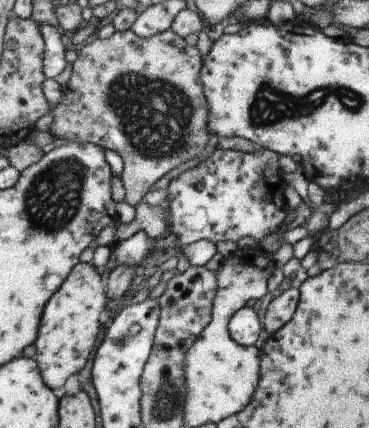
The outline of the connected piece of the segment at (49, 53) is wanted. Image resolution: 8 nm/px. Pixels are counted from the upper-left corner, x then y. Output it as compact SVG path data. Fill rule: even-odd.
M39 22L38 30L43 38L43 58L41 59L41 72L45 79L52 79L62 72L67 62L65 62L65 48L60 36L61 32L55 26L45 22Z

